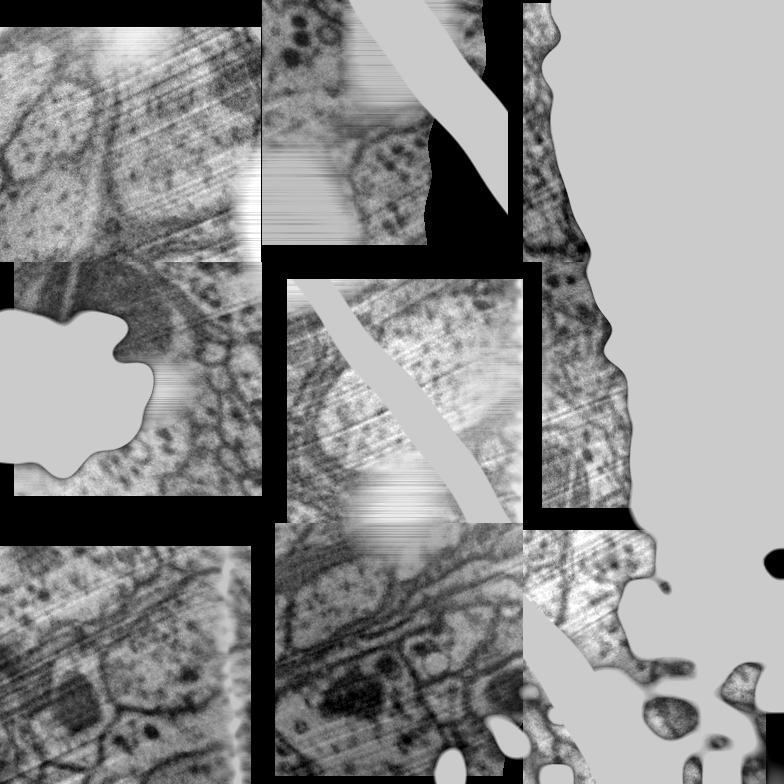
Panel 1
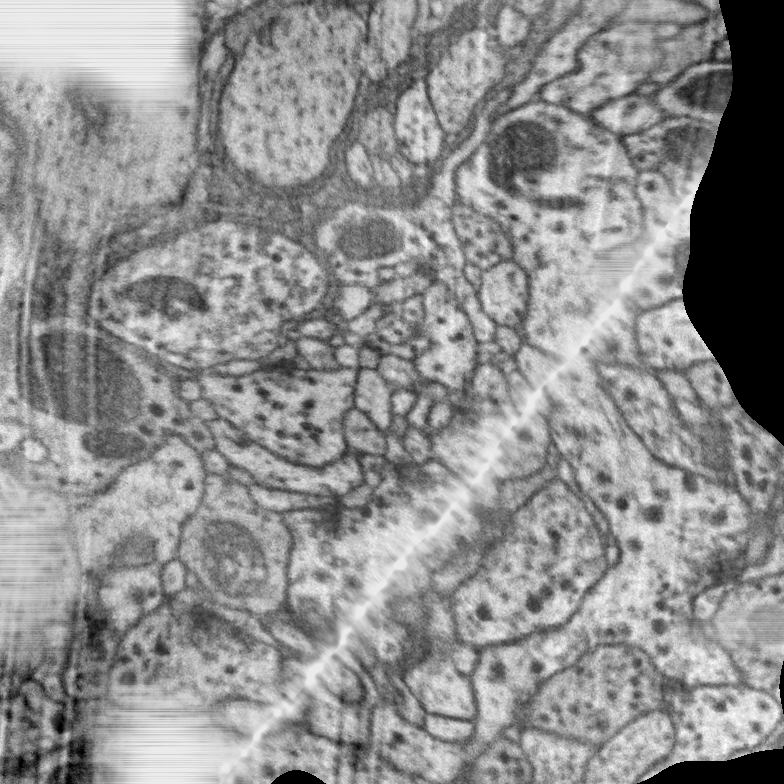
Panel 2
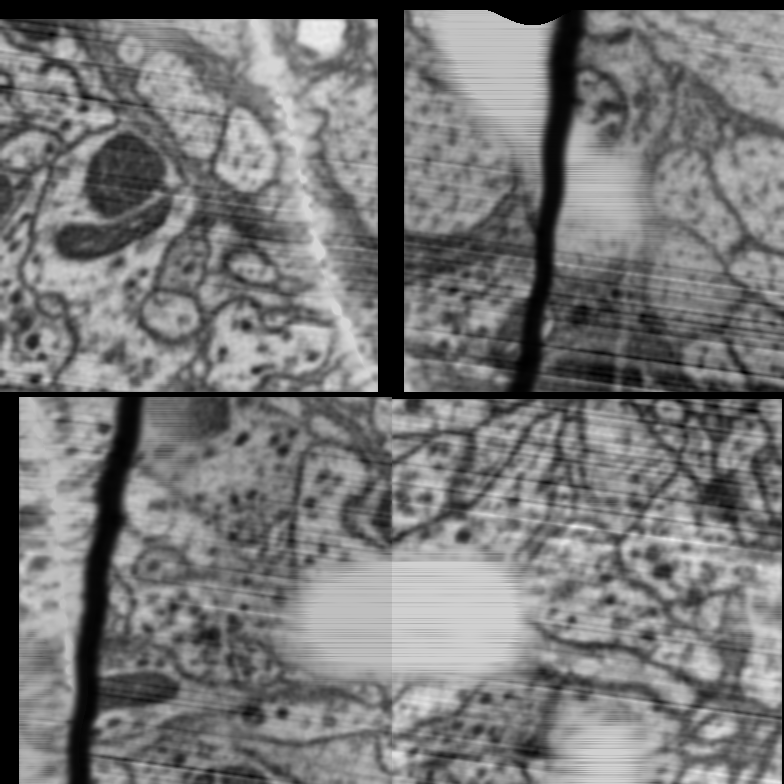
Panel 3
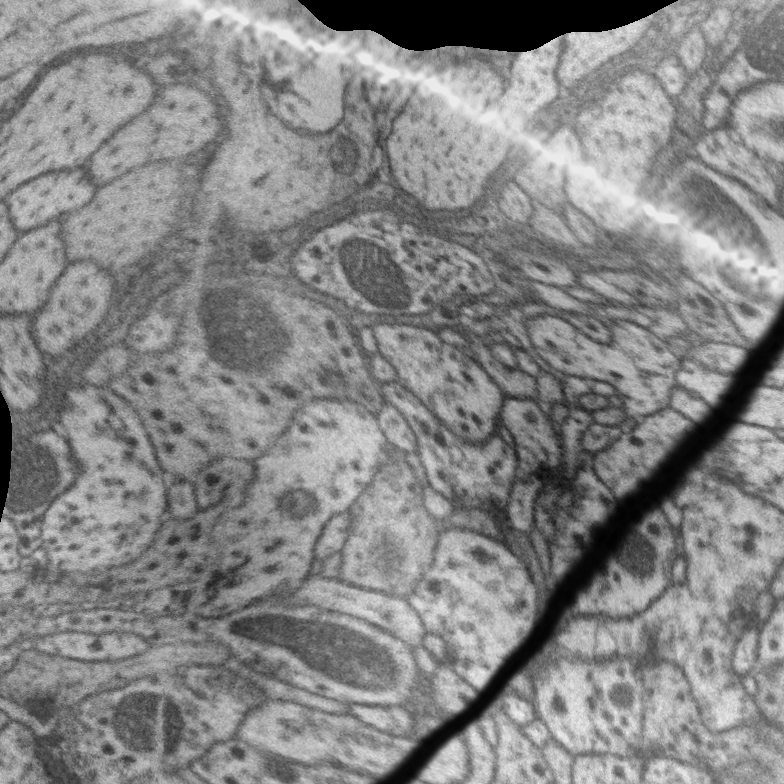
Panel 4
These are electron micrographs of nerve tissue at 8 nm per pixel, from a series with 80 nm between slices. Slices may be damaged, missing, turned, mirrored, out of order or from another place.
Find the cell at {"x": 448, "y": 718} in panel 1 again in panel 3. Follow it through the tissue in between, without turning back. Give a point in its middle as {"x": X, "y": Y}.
{"x": 30, "y": 148}

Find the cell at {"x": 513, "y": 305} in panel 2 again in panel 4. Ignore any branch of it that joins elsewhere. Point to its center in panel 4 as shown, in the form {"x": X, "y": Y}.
{"x": 724, "y": 358}

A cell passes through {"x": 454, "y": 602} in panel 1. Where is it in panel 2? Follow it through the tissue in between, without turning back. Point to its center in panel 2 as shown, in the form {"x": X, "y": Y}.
{"x": 660, "y": 9}

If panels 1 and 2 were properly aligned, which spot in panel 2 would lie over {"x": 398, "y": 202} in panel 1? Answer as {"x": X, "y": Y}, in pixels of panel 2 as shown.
{"x": 759, "y": 637}

